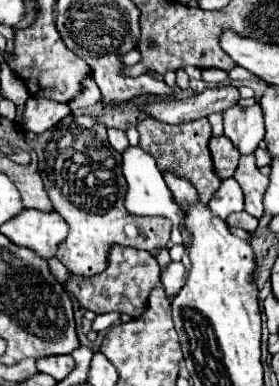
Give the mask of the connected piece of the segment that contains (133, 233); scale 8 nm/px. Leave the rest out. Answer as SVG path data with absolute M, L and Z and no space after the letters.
M67 115L57 127L51 127L49 131L35 135L25 133L25 141L31 149L35 149L39 157L39 171L41 179L45 183L45 191L53 203L53 207L61 213L61 217L69 225L69 235L63 243L57 247L57 259L75 275L95 275L107 267L107 253L113 243L145 249L155 255L155 249L165 245L169 241L171 233L171 221L161 217L135 217L125 211L125 191L127 183L121 173L121 153L113 151L113 147L107 141L107 127L99 123L95 117L89 115Z

